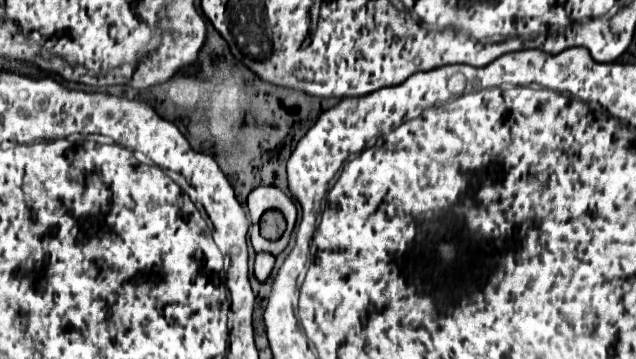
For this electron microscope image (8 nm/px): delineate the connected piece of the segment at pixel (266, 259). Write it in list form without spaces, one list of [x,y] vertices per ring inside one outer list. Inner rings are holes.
[[[256,254],[254,262],[254,276],[258,282],[266,282],[274,268],[274,256],[272,254]]]

